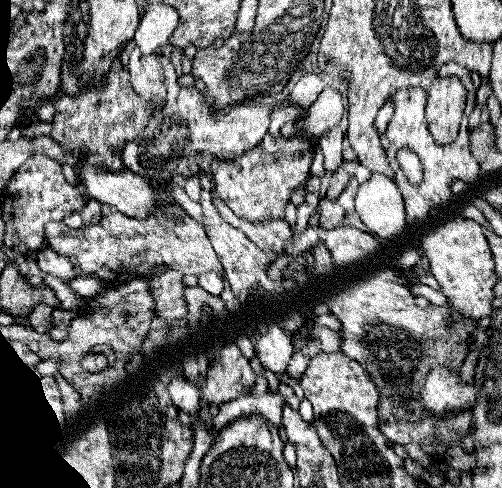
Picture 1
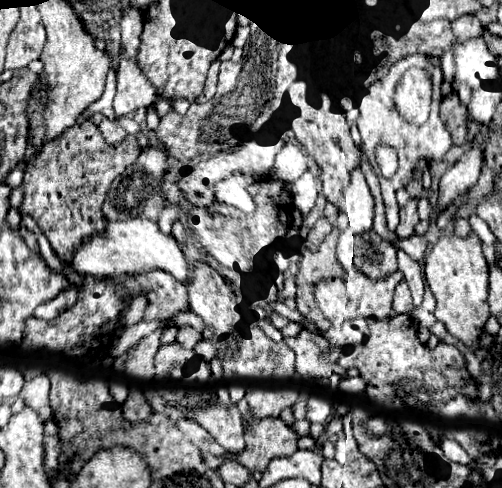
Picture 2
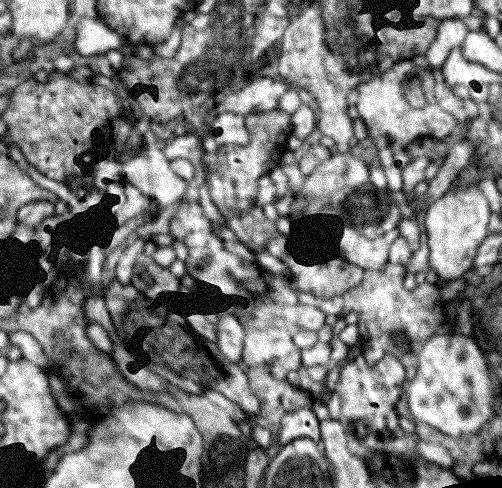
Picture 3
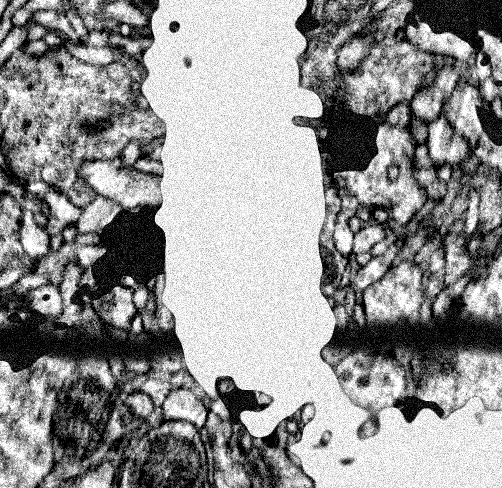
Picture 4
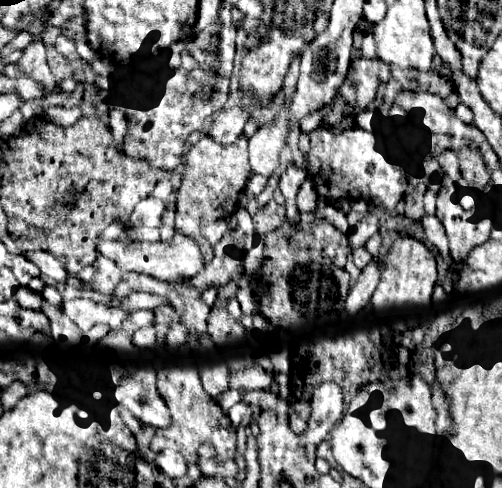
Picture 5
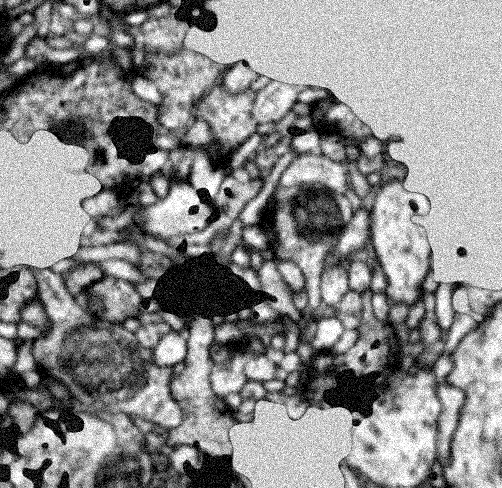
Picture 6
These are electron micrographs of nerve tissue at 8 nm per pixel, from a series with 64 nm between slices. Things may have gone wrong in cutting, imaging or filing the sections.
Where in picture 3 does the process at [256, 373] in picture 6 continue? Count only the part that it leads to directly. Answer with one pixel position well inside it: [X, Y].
[307, 339]

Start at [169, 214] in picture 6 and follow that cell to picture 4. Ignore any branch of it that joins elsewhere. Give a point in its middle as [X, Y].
[109, 177]

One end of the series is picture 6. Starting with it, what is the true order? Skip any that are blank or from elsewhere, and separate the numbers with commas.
6, 5, 4, 3, 2, 1

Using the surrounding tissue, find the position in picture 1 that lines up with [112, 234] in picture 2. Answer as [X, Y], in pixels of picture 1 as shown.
[141, 185]

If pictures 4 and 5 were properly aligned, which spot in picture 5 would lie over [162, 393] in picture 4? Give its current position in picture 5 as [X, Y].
[186, 446]

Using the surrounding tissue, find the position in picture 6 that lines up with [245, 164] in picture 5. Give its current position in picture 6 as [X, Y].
[247, 118]

